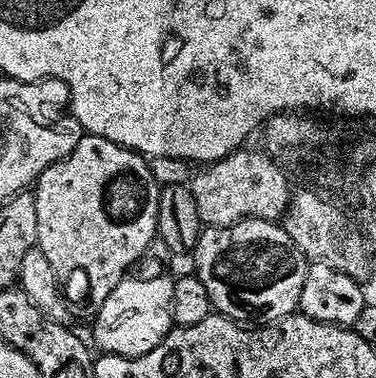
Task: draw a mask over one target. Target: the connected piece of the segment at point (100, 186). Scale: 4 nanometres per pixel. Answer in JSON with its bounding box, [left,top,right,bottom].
[33,135,161,307]

